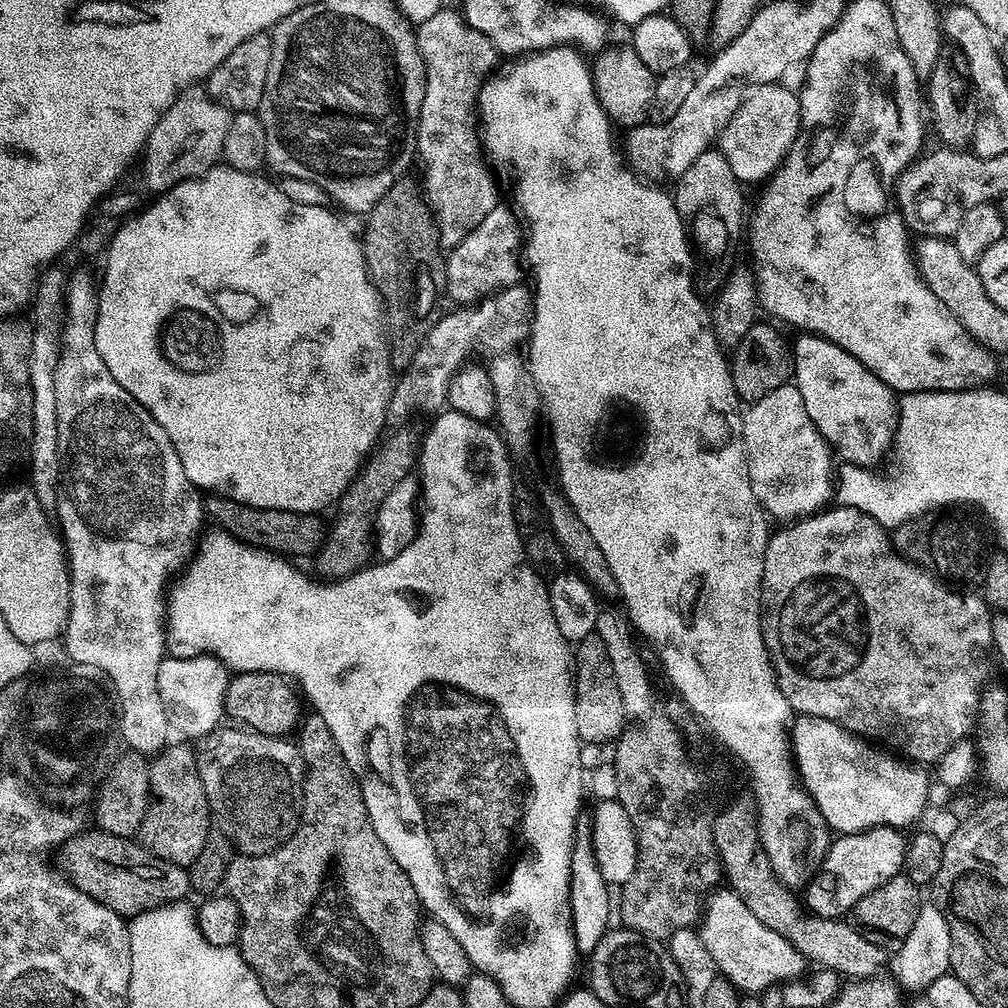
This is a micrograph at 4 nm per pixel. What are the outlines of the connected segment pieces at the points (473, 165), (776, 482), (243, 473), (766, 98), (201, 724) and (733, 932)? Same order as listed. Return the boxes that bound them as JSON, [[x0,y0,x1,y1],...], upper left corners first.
[[416,11,498,249],[742,383,834,522],[94,166,394,514],[718,83,802,184],[156,656,230,743],[698,887,806,994]]

